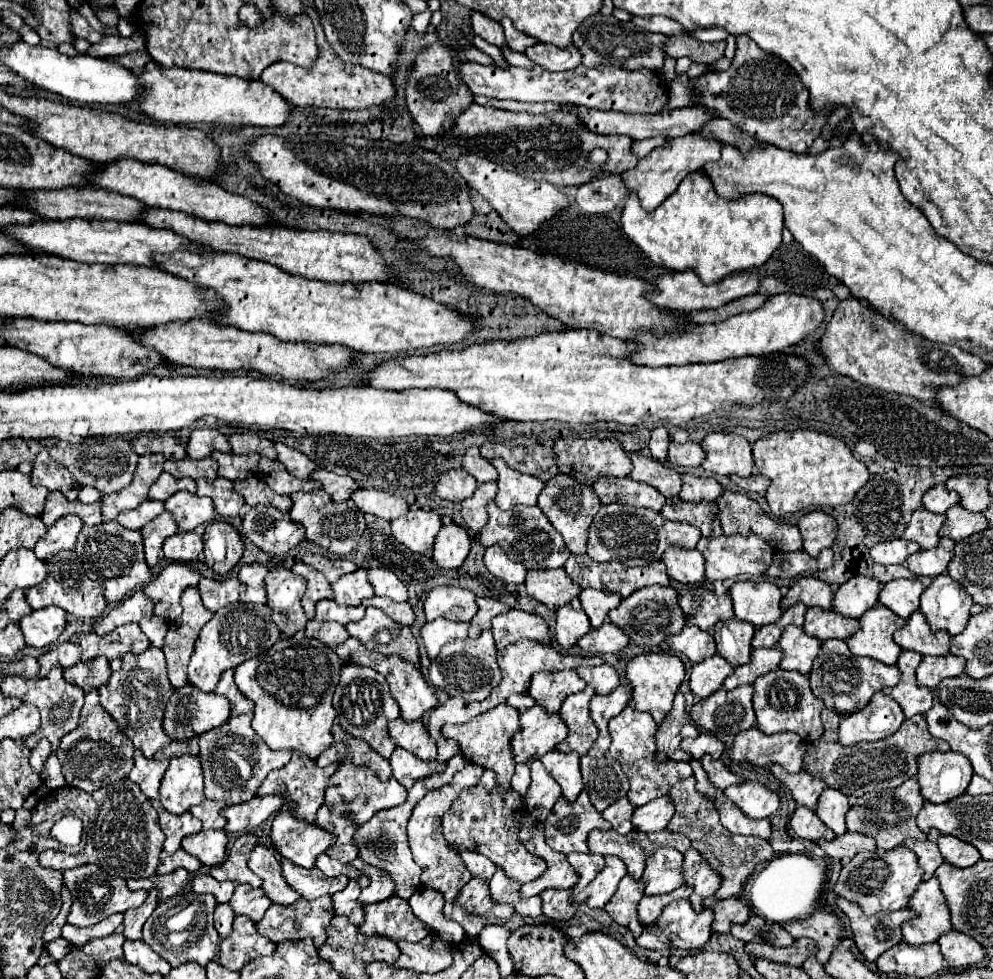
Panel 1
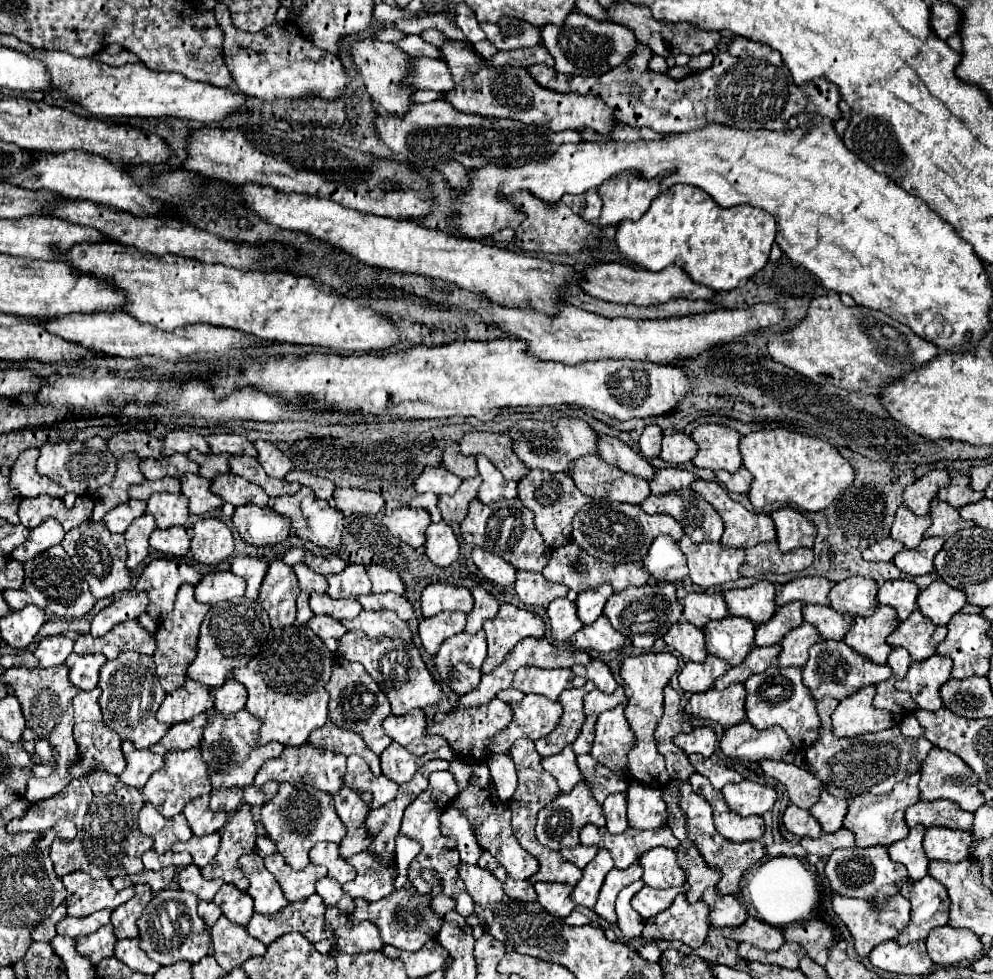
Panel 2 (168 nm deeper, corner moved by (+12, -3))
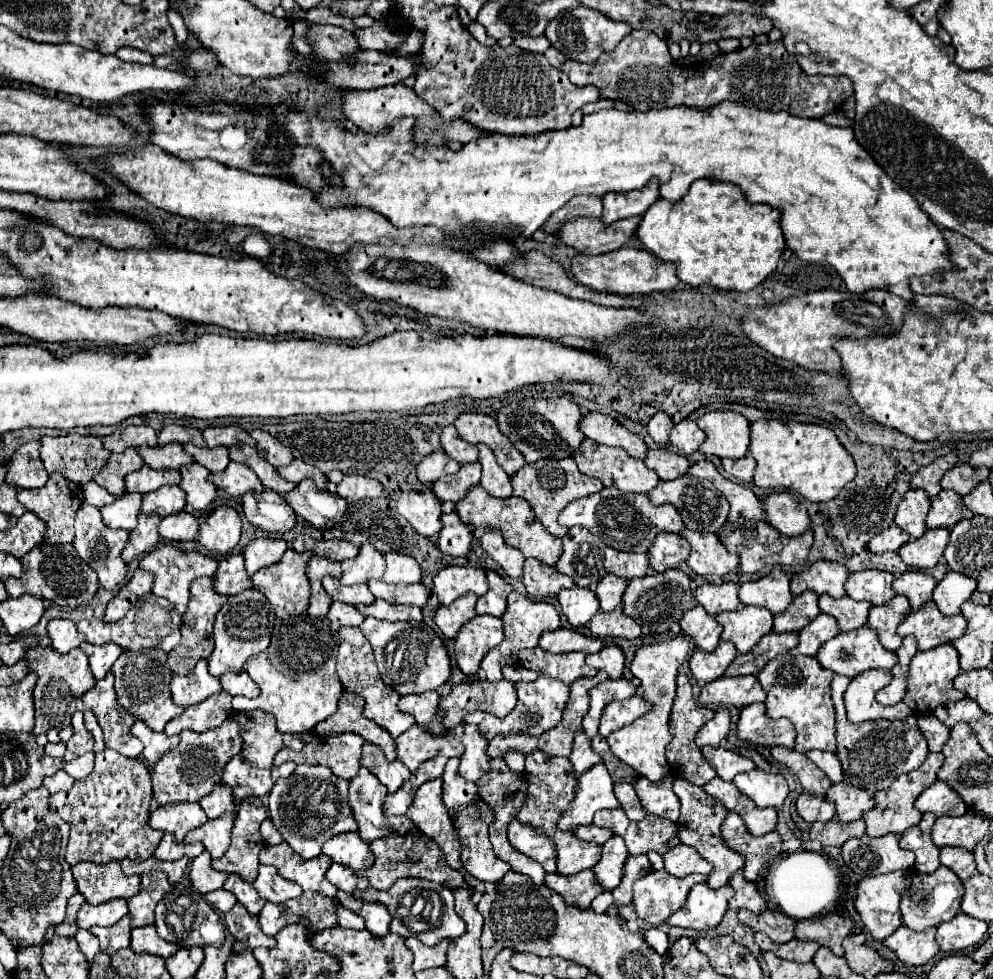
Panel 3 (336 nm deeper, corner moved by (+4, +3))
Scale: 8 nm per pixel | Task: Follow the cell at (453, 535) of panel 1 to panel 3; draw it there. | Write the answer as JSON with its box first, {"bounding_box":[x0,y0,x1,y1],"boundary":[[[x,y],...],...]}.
{"bounding_box":[438,511,472,557],"boundary":[[[456,511],[450,515],[442,515],[442,531],[438,537],[438,547],[442,553],[466,557],[472,549],[472,539],[472,527],[462,523]]]}

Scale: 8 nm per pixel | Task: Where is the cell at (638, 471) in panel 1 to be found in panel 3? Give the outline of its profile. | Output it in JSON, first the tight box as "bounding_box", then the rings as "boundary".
{"bounding_box":[580,413,646,459],"boundary":[[[588,413],[580,419],[580,431],[600,443],[600,445],[610,445],[610,447],[622,447],[634,459],[644,459],[646,455],[646,443],[632,431],[628,431],[624,425],[620,425],[614,417],[608,417],[604,413]]]}

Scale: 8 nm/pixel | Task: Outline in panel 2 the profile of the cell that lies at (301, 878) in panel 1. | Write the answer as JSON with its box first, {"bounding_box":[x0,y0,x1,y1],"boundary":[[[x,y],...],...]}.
{"bounding_box":[264,853,328,901],"boundary":[[[280,853],[266,857],[264,865],[276,877],[276,881],[280,883],[288,901],[298,901],[298,899],[306,899],[306,897],[314,895],[316,881],[328,875],[326,867],[318,867],[318,865],[308,865],[302,871],[292,871]]]}

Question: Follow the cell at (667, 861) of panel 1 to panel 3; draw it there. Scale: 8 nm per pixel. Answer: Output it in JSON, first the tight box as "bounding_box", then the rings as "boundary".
{"bounding_box":[664,845,712,877],"boundary":[[[678,845],[670,849],[664,855],[664,865],[666,871],[674,877],[686,877],[690,873],[704,873],[708,875],[712,871],[712,863],[708,863],[704,857],[694,847],[688,845]]]}

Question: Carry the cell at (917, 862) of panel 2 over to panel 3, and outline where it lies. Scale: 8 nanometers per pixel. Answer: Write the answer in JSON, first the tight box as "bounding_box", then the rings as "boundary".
{"bounding_box":[900,813,940,873],"boundary":[[[924,813],[922,821],[900,837],[900,847],[914,851],[916,856],[914,868],[920,873],[934,873],[940,867],[940,849],[934,845],[930,831],[936,821],[934,813]]]}

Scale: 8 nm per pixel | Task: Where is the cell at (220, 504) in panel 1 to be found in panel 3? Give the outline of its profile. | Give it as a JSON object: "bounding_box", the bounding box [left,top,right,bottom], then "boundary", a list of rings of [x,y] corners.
{"bounding_box":[180,463,216,511],"boundary":[[[190,463],[184,465],[180,473],[182,473],[180,489],[186,493],[188,505],[192,505],[192,509],[196,511],[206,509],[216,497],[216,487],[208,481],[210,471],[198,463]]]}

